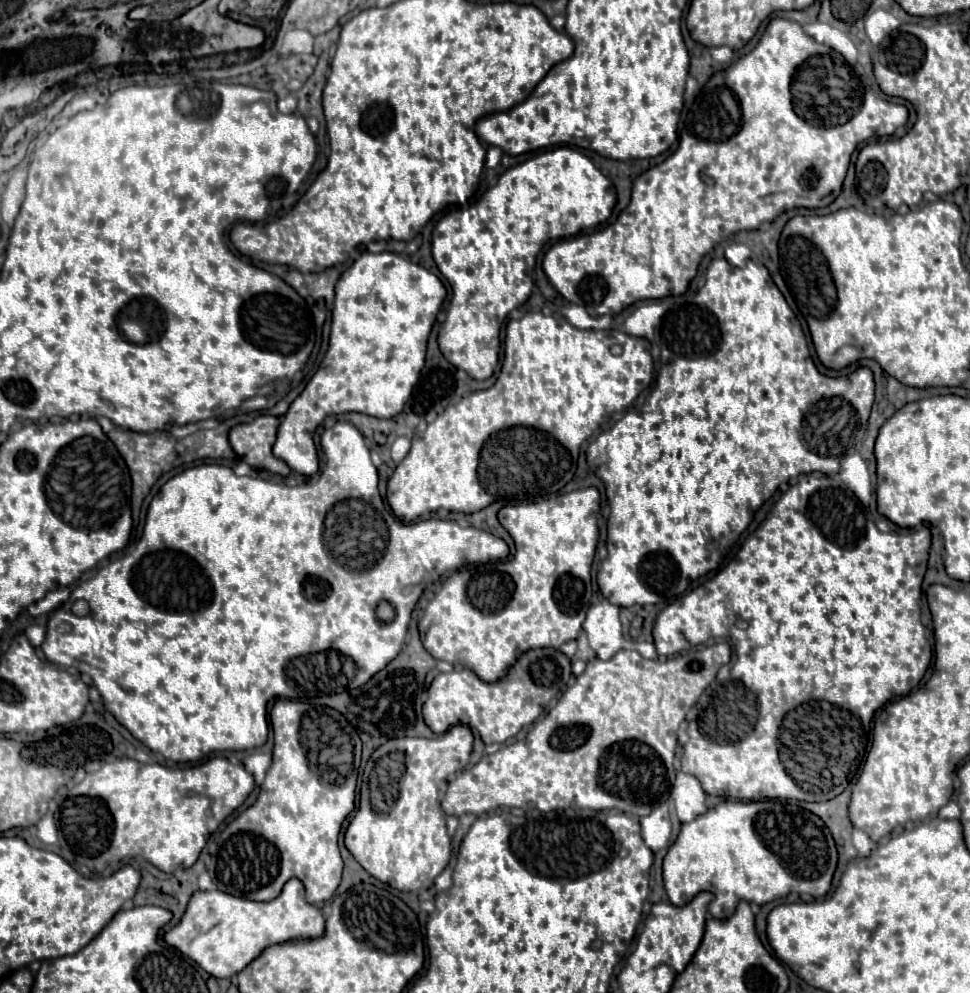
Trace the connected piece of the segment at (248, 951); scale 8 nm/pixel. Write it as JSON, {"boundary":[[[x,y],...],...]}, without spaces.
{"boundary":[[[290,879],[282,893],[268,903],[238,899],[218,889],[196,891],[190,897],[180,923],[164,933],[164,941],[186,957],[194,959],[210,975],[232,977],[242,971],[242,967],[246,967],[250,959],[258,957],[268,945],[300,937],[316,939],[318,935],[322,935],[322,931],[322,911],[304,899],[304,885],[298,879]]]}

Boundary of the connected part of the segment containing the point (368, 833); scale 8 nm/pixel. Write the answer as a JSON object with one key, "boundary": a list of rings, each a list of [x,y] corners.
{"boundary":[[[454,725],[446,733],[434,733],[434,737],[390,739],[372,753],[366,775],[374,813],[362,813],[360,803],[346,829],[346,849],[372,877],[398,891],[432,887],[452,855],[441,801],[448,783],[468,765],[474,738],[469,726]]]}

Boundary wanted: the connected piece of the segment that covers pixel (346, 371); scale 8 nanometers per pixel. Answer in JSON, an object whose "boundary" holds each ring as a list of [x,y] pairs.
{"boundary":[[[364,251],[336,281],[330,347],[314,377],[308,381],[304,391],[292,401],[290,409],[282,417],[278,437],[274,443],[274,455],[286,461],[292,471],[300,475],[314,475],[318,471],[318,451],[312,441],[312,435],[326,415],[338,415],[348,411],[380,419],[390,419],[398,415],[408,397],[412,395],[414,385],[418,383],[420,369],[424,367],[426,357],[426,339],[430,335],[432,323],[442,307],[444,297],[446,289],[442,281],[424,267],[396,253]]]}

